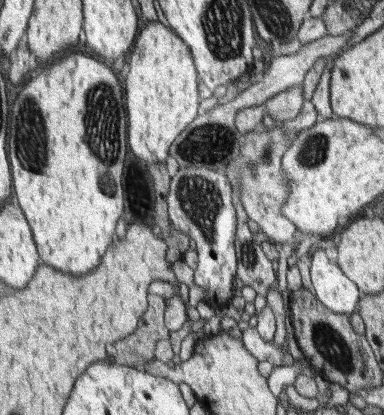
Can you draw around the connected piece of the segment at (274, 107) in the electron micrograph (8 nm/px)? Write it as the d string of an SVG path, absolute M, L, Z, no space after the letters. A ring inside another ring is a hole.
M295 85L272 96L263 106L265 112L269 113L273 120L287 122L293 121L297 117L305 101L303 87Z

